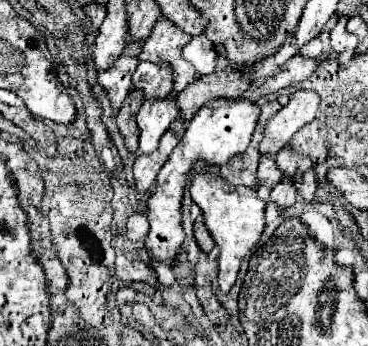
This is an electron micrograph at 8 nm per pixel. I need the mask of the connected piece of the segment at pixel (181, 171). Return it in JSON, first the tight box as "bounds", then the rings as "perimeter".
{"bounds":[146,99,260,267],"perimeter":[[[214,99],[206,103],[190,121],[182,141],[172,151],[166,165],[160,169],[156,179],[156,191],[148,199],[148,221],[150,233],[146,239],[146,247],[150,251],[152,261],[160,261],[168,267],[176,263],[176,255],[184,241],[182,231],[182,191],[188,183],[188,171],[194,169],[196,161],[202,159],[206,163],[224,165],[230,157],[246,151],[254,127],[260,117],[260,107],[248,99]]]}

